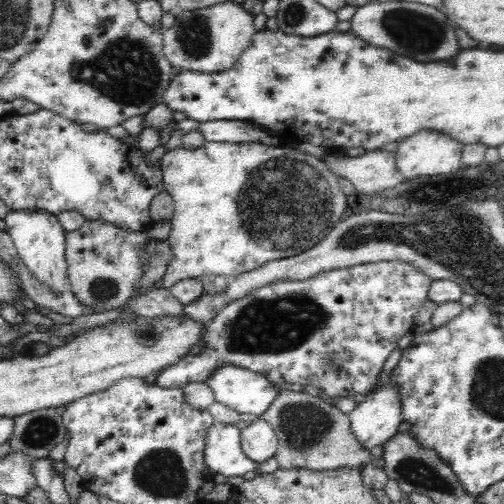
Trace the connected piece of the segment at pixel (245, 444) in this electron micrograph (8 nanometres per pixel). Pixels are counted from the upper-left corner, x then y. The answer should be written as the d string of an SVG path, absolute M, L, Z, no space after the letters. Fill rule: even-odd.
M262 417L244 426L239 439L242 453L258 465L274 457L278 448L278 437Z

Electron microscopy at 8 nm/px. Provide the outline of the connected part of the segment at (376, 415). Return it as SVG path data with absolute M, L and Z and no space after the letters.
M392 383L382 386L372 398L356 404L348 415L350 431L362 449L369 451L388 442L402 422L400 396Z

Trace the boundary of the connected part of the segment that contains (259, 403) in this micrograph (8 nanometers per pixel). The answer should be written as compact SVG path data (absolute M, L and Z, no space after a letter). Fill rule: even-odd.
M233 364L218 366L204 381L213 391L216 402L240 414L260 416L278 392L263 373Z

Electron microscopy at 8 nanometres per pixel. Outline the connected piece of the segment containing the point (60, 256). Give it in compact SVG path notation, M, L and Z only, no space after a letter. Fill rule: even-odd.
M9 211L4 220L17 254L30 274L50 293L54 295L63 293L68 284L67 261L65 260L65 234L67 232L62 228L57 216L44 213L44 211Z

